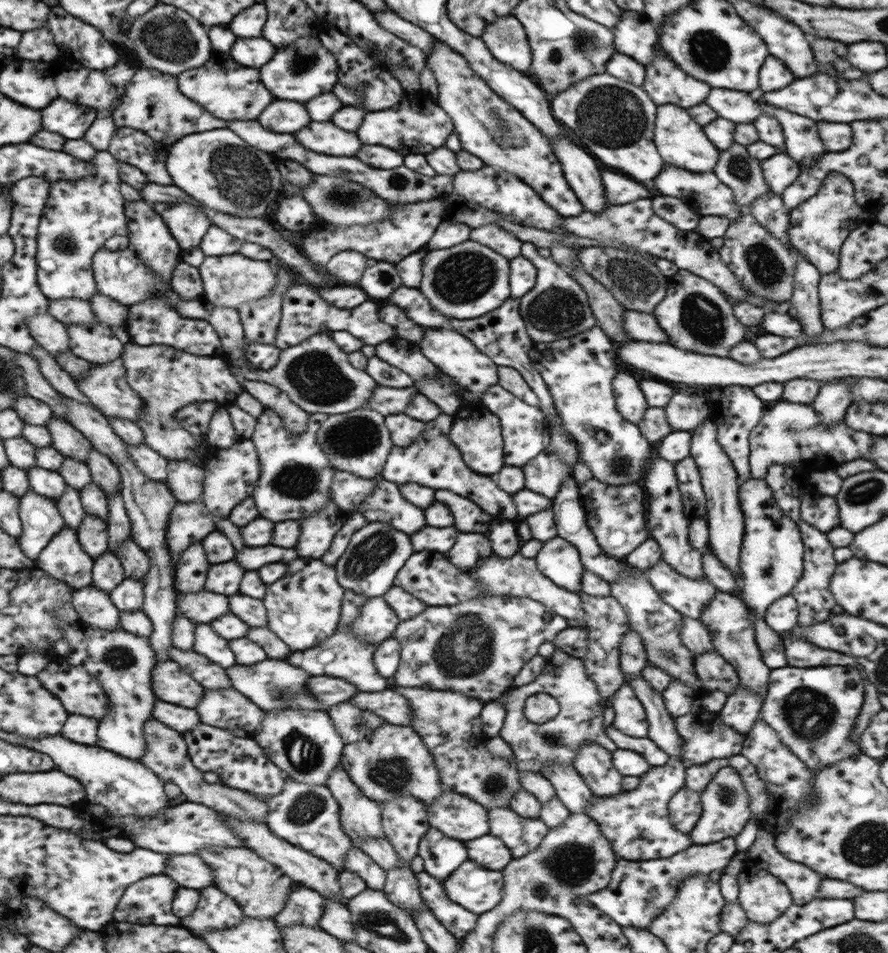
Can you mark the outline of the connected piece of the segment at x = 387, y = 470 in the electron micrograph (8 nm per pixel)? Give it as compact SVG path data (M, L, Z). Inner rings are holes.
M439 414L434 420L426 423L423 433L410 446L393 445L379 478L398 486L414 482L414 484L422 484L434 490L452 490L454 494L460 494L476 502L488 514L514 518L516 506L512 502L512 496L504 494L504 490L500 490L498 484L490 480L488 476L480 476L476 474L476 471L468 470L468 466L462 462L458 448L452 446L449 432L453 419L454 417L448 414Z

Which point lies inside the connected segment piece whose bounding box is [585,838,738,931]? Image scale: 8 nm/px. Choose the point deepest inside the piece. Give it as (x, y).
(638, 891)

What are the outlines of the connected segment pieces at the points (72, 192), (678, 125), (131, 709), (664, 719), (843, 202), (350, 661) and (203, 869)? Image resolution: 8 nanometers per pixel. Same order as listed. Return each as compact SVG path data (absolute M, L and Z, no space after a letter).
M98 151L96 158L88 160L94 164L93 172L80 180L58 180L51 182L49 195L43 206L37 228L37 279L40 291L48 299L79 298L90 300L98 291L94 281L92 261L97 250L103 247L108 238L116 235L129 236L128 219L125 215L125 198L122 196L117 158L107 151Z
M674 104L658 106L653 134L658 154L666 165L674 165L693 173L710 173L715 169L719 159L719 150L708 141L703 126L691 118L687 109Z
M72 603L61 604L57 616L62 639L68 641L70 647L70 652L64 657L65 661L91 674L109 700L109 710L97 728L97 745L124 758L142 762L141 756L145 755L146 750L143 726L152 717L157 699L151 687L151 670L155 667L157 656L149 638L134 636L123 629L106 632L92 628L79 618Z
M641 675L626 676L626 682L634 689L636 698L645 708L649 724L648 738L653 740L659 749L670 757L680 760L683 738L677 734L675 718L666 710L663 693L651 688L646 679Z
M830 172L818 192L789 211L791 225L788 229L790 247L799 250L822 275L839 267L841 246L846 237L869 218L869 211L855 201L853 184L838 172Z
M346 590L341 604L341 620L339 628L332 634L332 637L322 641L318 646L299 651L292 651L285 661L296 668L303 668L311 676L332 676L343 678L346 682L359 688L359 692L382 692L388 688L387 680L378 674L374 666L372 656L378 644L368 644L359 640L352 633L352 622L360 616L360 607L368 600L363 594L356 594Z
M197 853L169 855L163 874L173 878L180 887L198 891L214 885L212 869Z

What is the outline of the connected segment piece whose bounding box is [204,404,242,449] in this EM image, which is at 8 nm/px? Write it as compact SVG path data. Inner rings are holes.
M226 404L216 409L212 415L204 440L211 449L225 449L242 440L236 434Z

